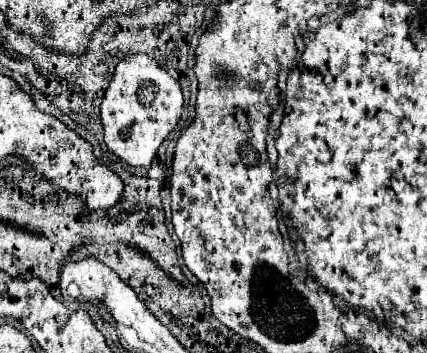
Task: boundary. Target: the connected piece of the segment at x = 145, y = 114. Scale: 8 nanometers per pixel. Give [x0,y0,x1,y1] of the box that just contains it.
[100,55,182,167]

